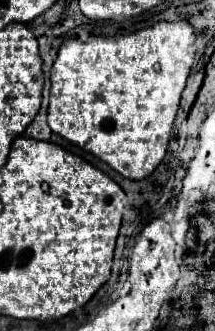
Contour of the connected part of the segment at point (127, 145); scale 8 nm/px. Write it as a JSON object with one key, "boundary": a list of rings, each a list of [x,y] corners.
{"boundary":[[[187,20],[157,22],[151,28],[127,36],[89,36],[87,42],[79,42],[77,38],[65,40],[51,68],[49,128],[109,164],[123,178],[147,178],[165,158],[181,92],[195,54],[195,30]]]}

